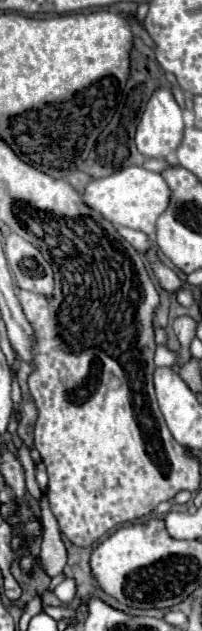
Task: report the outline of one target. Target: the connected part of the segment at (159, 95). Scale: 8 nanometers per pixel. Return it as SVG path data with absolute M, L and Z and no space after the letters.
M158 87L142 115L136 131L138 151L146 157L166 157L182 141L182 109L168 87Z

